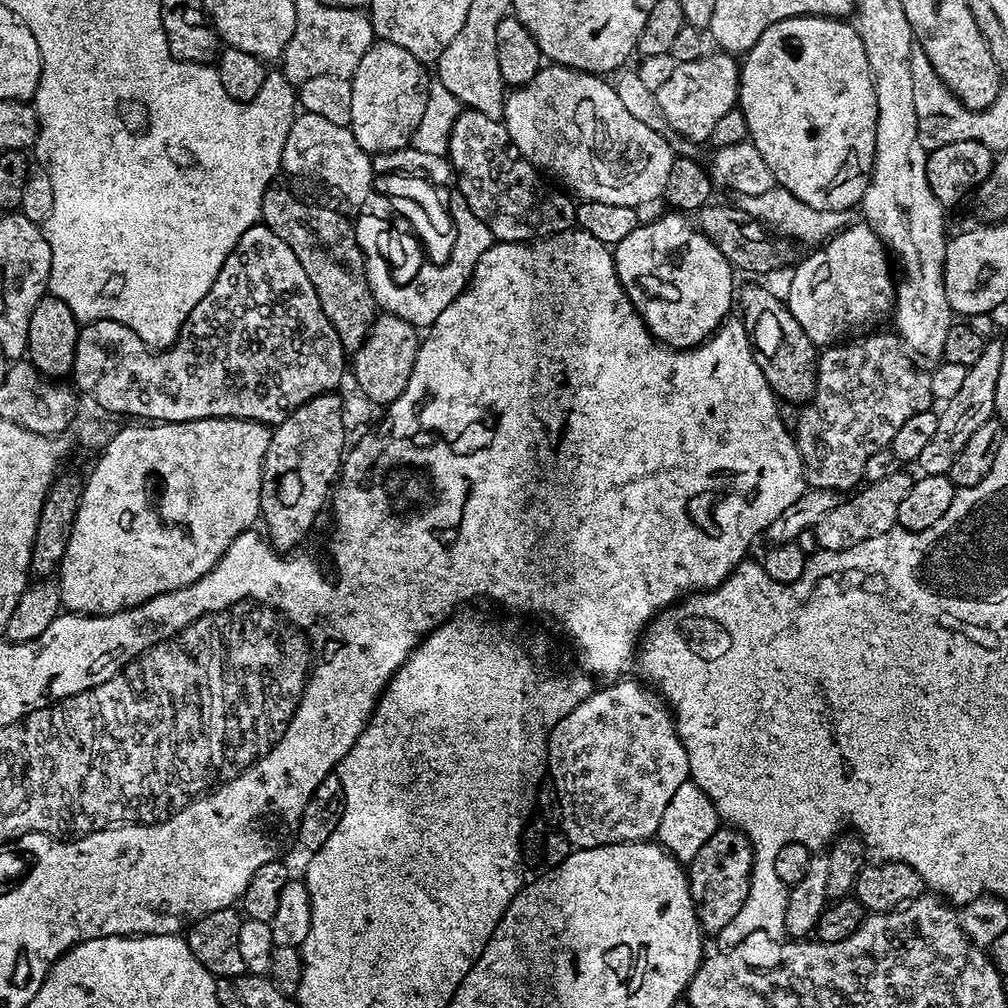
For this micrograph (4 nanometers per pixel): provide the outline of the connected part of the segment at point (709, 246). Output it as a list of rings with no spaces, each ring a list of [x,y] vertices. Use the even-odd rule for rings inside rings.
[[[668,210],[665,216],[649,224],[637,223],[636,228],[614,245],[616,273],[624,292],[632,297],[632,305],[659,343],[670,348],[699,348],[725,320],[734,308],[734,269],[728,259],[714,246],[710,238],[694,227],[693,221],[680,210]],[[636,284],[648,296],[638,296]]]

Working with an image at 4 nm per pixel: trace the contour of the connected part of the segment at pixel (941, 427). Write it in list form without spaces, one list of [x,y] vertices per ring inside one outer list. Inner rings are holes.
[[[992,338],[985,341],[983,352],[976,363],[968,368],[965,381],[953,398],[943,403],[943,410],[938,414],[938,427],[934,430],[934,437],[930,444],[922,450],[916,461],[917,467],[923,475],[941,476],[947,475],[953,458],[966,446],[967,439],[978,430],[982,423],[990,420],[995,415],[997,384],[999,371],[1002,368],[1002,350],[1005,347],[1003,341]]]

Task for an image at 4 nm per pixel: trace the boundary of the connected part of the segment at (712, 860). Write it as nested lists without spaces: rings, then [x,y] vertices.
[[[722,826],[702,842],[702,850],[687,865],[686,886],[692,895],[694,914],[705,933],[718,934],[734,922],[742,902],[746,902],[746,894],[750,894],[753,863],[752,844],[739,828]]]

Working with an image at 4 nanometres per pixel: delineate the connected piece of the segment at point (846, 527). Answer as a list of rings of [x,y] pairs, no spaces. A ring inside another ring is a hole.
[[[901,470],[890,474],[890,478],[882,478],[882,482],[865,483],[849,495],[853,495],[849,500],[848,497],[841,499],[840,504],[834,506],[834,510],[826,510],[822,522],[816,524],[814,535],[817,545],[832,550],[849,548],[858,542],[866,542],[866,538],[878,538],[878,534],[886,534],[886,530],[897,527],[898,506],[902,506],[902,498],[910,494],[913,479],[913,473]]]

